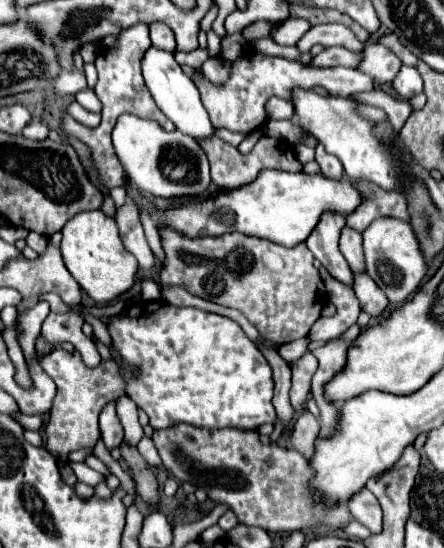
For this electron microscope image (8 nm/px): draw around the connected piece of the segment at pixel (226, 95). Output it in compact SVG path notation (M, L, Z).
M250 50L236 58L230 66L230 78L224 84L212 84L204 72L200 70L194 78L196 88L200 90L202 104L210 114L210 122L214 128L226 128L232 132L248 134L268 120L266 116L266 102L272 96L278 98L290 98L294 88L310 90L314 86L326 88L330 96L350 96L358 92L370 92L374 90L374 80L360 72L350 68L314 68L308 64L302 64L300 60L286 60L280 56L266 56L262 52Z

